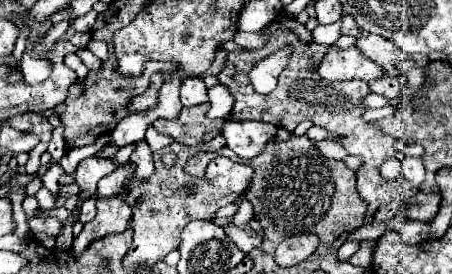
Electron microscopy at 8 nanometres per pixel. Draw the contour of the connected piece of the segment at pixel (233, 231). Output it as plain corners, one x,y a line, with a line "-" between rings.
229,223
229,225
225,225
225,233
229,235
229,239
231,239
243,253
249,253
251,249
255,249
255,247
261,245
261,239
255,235
255,231
253,231
251,227
239,229
239,227
235,227
233,223

